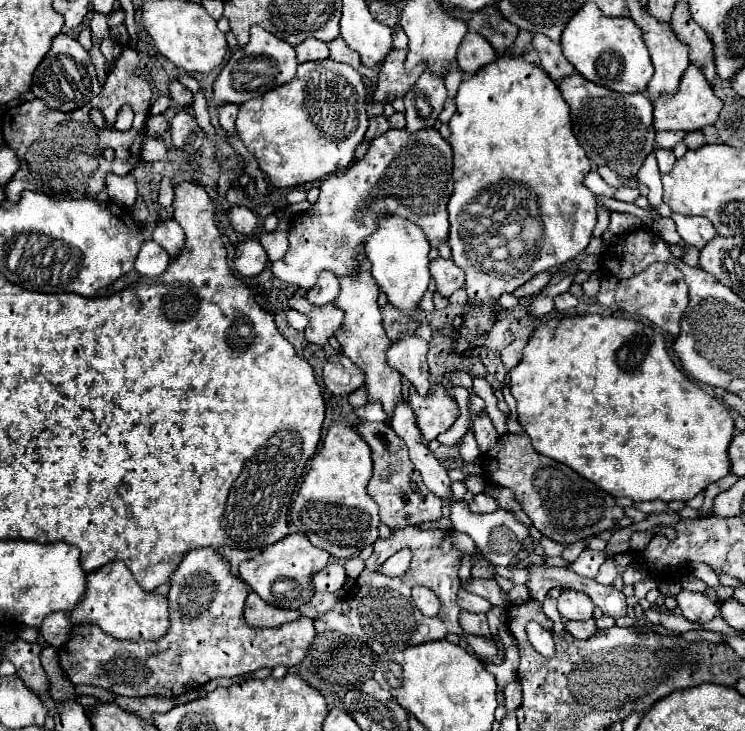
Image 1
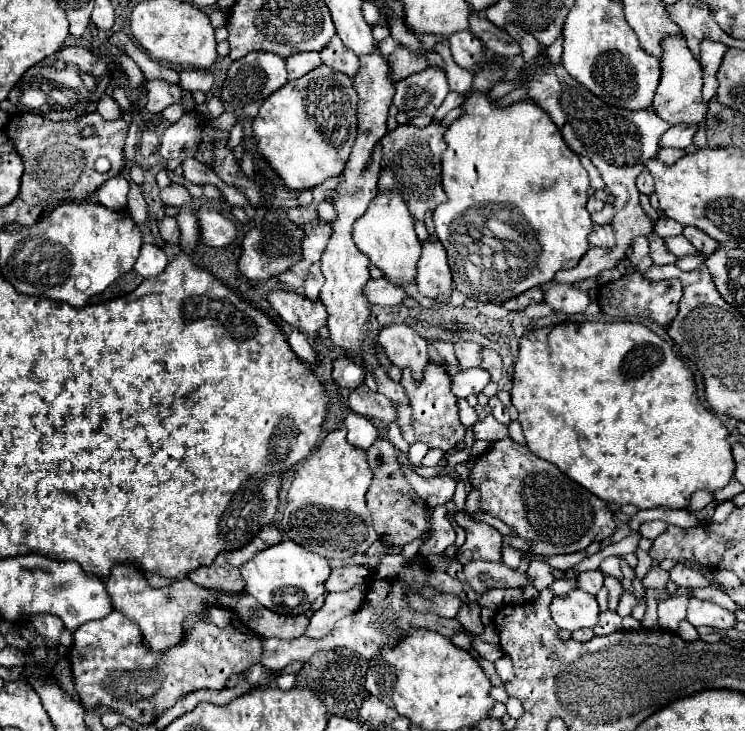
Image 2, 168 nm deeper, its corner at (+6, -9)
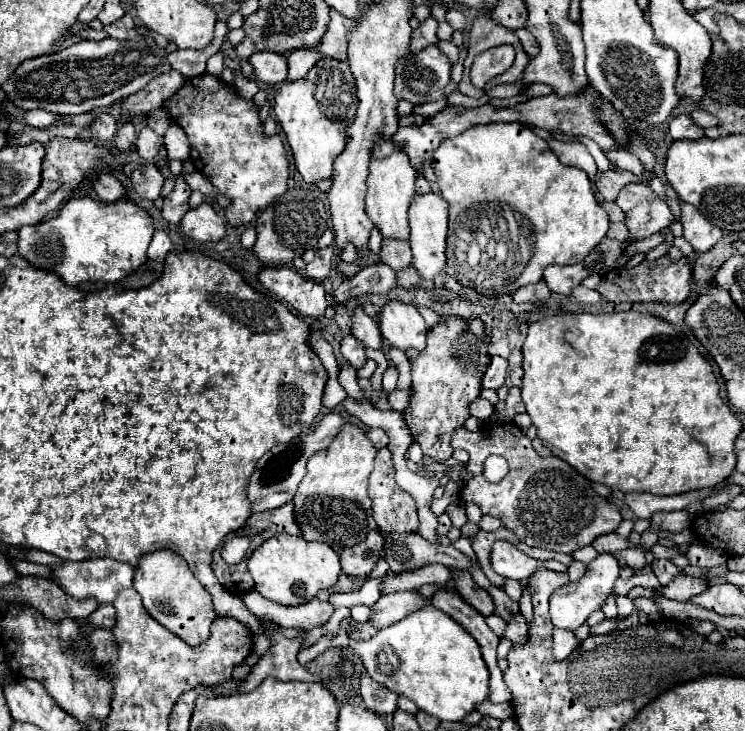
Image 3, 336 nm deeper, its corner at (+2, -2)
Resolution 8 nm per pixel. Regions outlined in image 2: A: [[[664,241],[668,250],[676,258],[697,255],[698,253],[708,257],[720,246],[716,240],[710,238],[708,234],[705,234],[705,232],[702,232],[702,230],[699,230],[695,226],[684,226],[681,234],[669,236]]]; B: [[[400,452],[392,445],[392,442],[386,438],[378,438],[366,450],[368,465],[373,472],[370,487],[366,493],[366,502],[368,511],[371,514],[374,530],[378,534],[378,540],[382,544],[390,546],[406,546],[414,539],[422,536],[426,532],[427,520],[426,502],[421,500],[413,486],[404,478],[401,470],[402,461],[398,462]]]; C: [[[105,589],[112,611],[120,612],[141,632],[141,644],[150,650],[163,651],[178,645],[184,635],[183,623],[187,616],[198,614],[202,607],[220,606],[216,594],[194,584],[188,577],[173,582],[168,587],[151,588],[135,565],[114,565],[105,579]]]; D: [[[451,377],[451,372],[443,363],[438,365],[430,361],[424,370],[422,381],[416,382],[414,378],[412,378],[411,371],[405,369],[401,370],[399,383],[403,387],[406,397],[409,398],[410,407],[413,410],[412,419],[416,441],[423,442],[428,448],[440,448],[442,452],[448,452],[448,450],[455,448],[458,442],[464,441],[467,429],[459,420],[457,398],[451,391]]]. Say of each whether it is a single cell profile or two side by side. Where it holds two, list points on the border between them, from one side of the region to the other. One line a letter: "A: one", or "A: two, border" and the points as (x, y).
A: two, border (681, 234), (689, 243), (698, 252)
B: one
C: one
D: one

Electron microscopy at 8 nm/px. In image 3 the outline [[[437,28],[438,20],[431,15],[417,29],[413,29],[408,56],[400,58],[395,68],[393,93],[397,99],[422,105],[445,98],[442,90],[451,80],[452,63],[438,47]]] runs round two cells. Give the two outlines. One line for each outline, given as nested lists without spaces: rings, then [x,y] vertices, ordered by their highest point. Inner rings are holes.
[[[434,16],[428,17],[417,29],[413,29],[411,33],[411,43],[409,46],[409,52],[416,53],[423,47],[430,46],[432,44],[439,43],[436,36],[436,30],[438,28],[438,20]]]
[[[438,44],[423,47],[420,51],[408,52],[408,56],[400,58],[395,68],[394,96],[409,101],[414,105],[422,105],[445,98],[442,91],[449,83],[452,63],[439,49]]]

